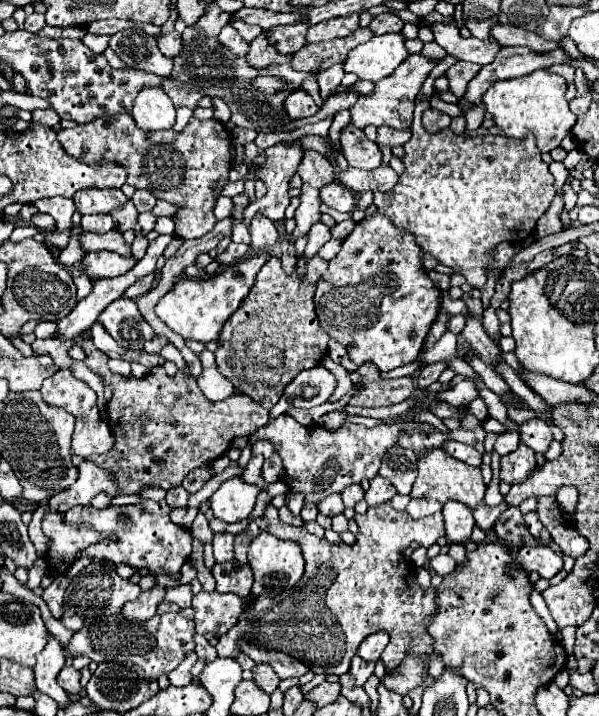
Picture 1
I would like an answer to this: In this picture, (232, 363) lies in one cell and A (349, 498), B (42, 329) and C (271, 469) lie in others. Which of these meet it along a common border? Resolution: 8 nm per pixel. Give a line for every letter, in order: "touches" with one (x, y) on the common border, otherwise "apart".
A: apart
B: apart
C: apart

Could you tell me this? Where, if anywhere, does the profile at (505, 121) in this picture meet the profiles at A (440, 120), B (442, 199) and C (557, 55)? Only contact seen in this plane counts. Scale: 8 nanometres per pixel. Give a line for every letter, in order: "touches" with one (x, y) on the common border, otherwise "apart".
A: apart
B: touches (524, 137)
C: touches (509, 79)

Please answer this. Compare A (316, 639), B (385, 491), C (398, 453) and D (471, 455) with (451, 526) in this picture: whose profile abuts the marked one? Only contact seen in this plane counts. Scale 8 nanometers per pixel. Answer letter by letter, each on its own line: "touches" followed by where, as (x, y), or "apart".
A: touches (443, 523)
B: apart
C: apart
D: apart

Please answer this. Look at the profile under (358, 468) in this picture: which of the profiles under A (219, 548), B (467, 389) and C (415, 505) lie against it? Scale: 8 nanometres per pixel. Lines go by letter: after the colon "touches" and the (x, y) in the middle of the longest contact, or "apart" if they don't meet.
A: apart
B: apart
C: apart

